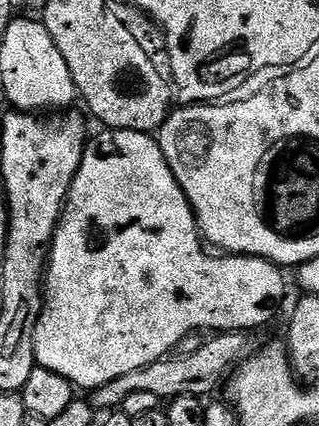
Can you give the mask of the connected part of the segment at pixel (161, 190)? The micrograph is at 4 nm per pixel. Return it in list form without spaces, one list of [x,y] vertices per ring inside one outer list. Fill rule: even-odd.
[[[131,130],[101,131],[86,143],[86,151],[80,160],[80,168],[72,180],[72,188],[62,207],[62,219],[50,243],[50,260],[46,267],[44,279],[44,297],[42,299],[42,315],[34,329],[34,361],[37,365],[48,368],[60,376],[64,376],[79,391],[93,392],[97,386],[116,380],[116,376],[128,376],[128,372],[136,372],[136,368],[144,368],[156,360],[167,357],[177,351],[180,340],[189,334],[199,332],[251,332],[257,326],[266,326],[274,318],[282,297],[286,294],[286,282],[282,279],[283,271],[265,258],[251,258],[245,254],[226,254],[219,256],[204,245],[201,230],[198,229],[198,217],[190,206],[188,196],[180,188],[174,178],[172,168],[168,168],[168,160],[164,160],[164,152],[160,148],[157,137],[132,132]]]

